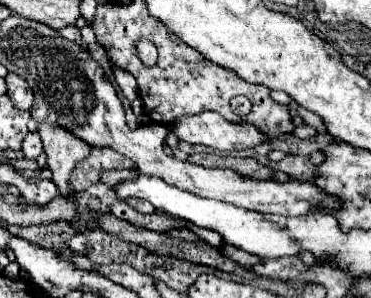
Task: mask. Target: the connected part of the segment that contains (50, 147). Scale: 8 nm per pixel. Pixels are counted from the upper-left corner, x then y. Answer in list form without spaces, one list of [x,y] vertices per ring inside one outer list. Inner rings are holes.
[[[38,124],[38,134],[44,144],[44,152],[48,158],[48,168],[52,172],[52,182],[60,190],[62,198],[72,198],[70,176],[78,162],[82,162],[90,154],[90,146],[74,134],[66,134],[66,130],[58,130],[58,126]]]

